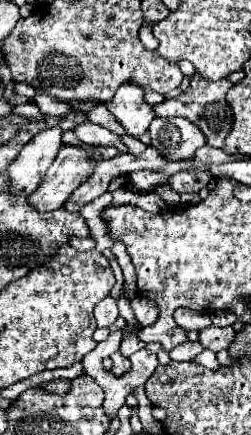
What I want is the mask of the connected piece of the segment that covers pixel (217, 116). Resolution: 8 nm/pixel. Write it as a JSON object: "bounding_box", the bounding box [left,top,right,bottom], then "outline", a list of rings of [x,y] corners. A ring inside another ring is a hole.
{"bounding_box":[154,73,234,147],"outline":[[[194,73],[194,77],[190,79],[190,85],[186,91],[182,91],[178,97],[166,99],[160,105],[154,105],[154,113],[162,119],[168,117],[188,117],[202,133],[206,133],[206,143],[210,147],[224,147],[224,139],[228,137],[230,129],[232,129],[232,121],[234,121],[234,113],[226,101],[226,93],[232,87],[232,83],[228,79],[220,79],[220,81],[206,81],[200,75]]]}

